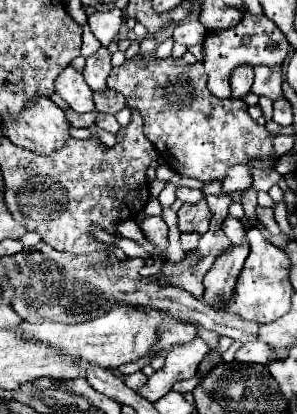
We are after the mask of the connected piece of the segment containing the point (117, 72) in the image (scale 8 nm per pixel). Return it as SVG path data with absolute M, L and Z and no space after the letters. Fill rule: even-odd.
M133 57L121 67L113 67L107 87L125 95L127 107L137 109L145 121L145 135L157 147L165 165L179 175L199 179L203 183L225 181L233 165L249 165L257 169L273 169L273 135L253 121L241 99L219 99L209 95L203 63L187 65L181 59ZM151 67L165 67L151 81Z

